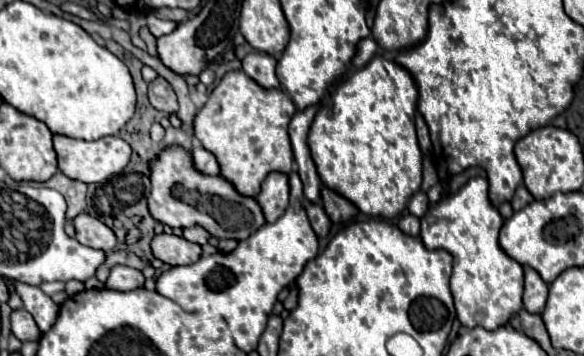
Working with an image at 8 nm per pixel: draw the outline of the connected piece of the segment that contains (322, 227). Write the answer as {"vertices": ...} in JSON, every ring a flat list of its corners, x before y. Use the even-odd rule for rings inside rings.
{"vertices":[[307,204,307,216,309,216,309,222,311,222,315,234,319,238,325,238,331,230,331,220,327,218,325,210,319,204]]}

